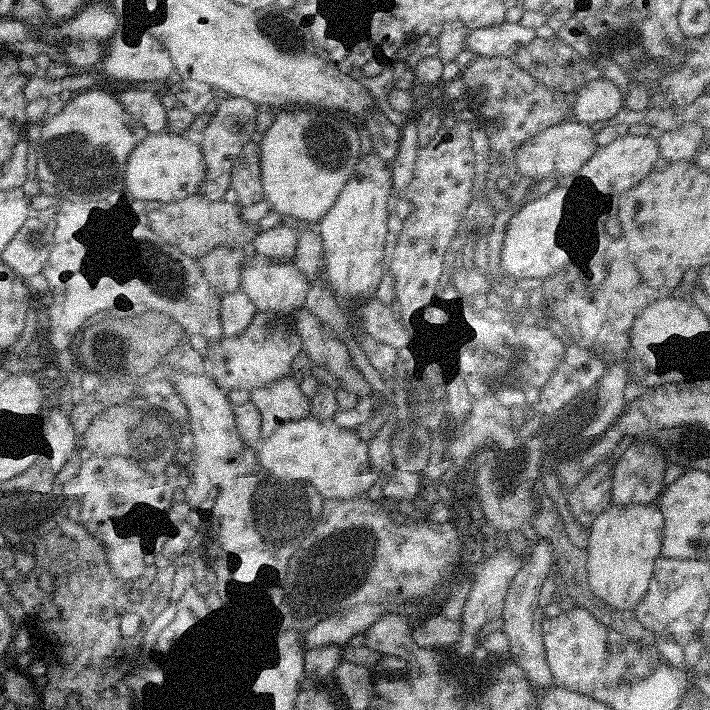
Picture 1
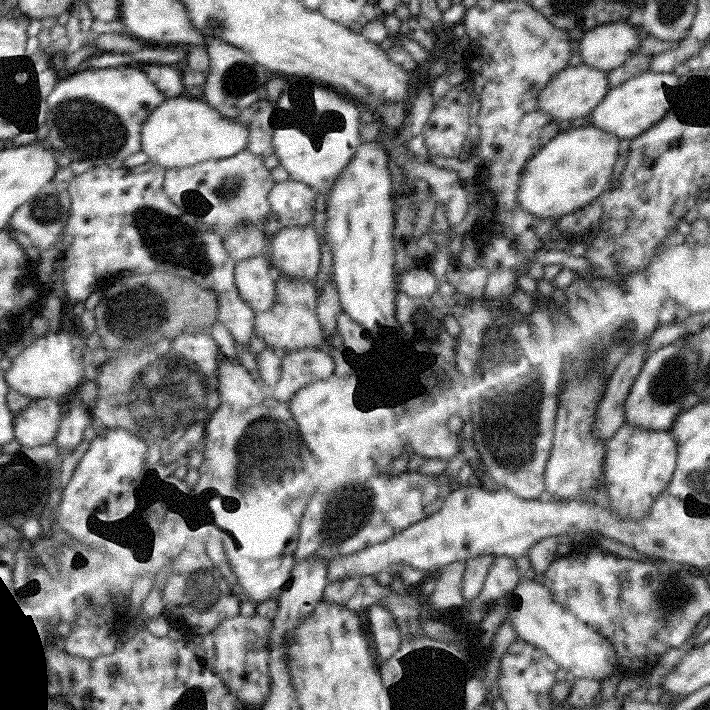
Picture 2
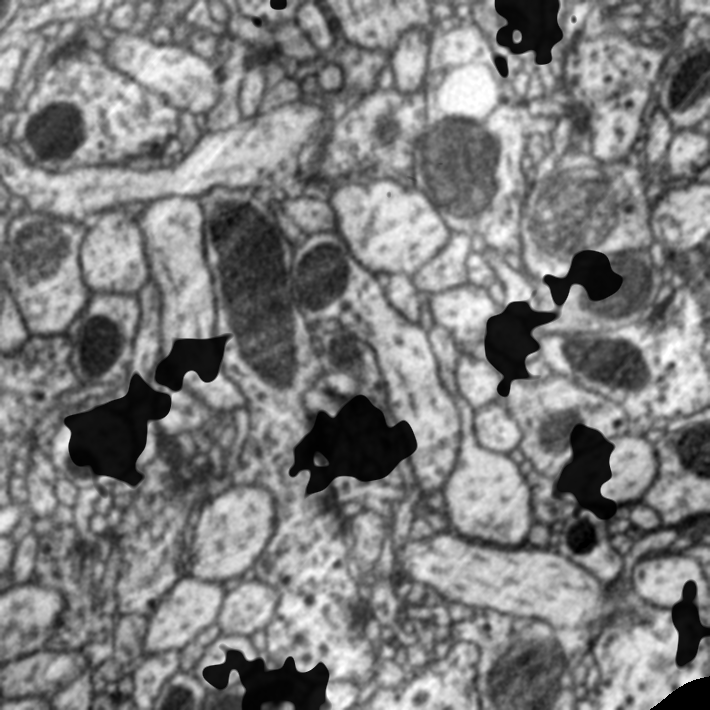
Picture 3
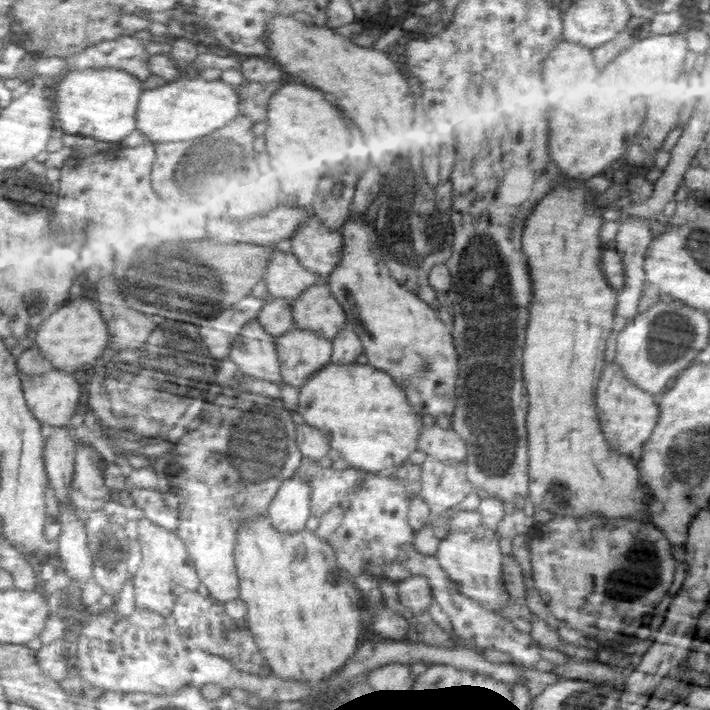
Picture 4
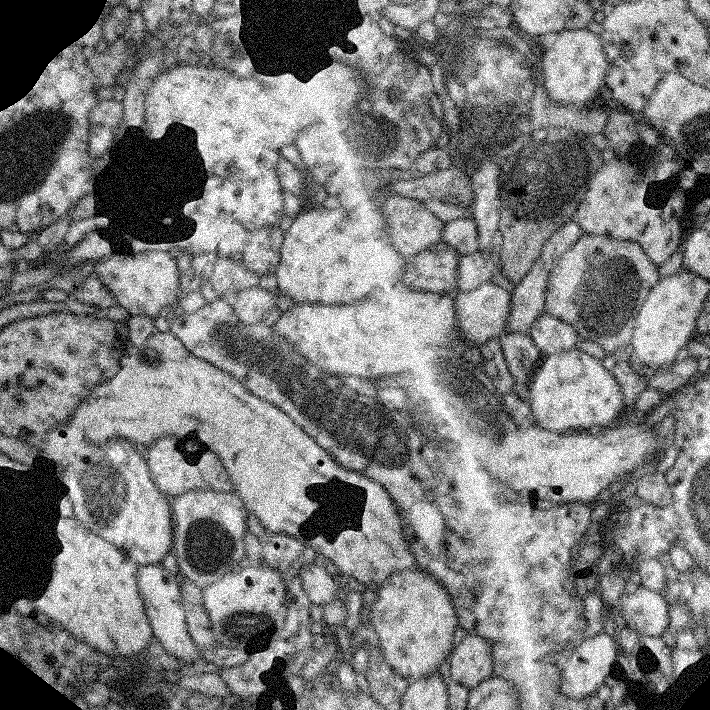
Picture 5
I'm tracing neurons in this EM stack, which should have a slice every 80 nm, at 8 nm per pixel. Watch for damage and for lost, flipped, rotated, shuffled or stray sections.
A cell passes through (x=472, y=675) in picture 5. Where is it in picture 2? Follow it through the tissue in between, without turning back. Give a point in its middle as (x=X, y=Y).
(x=572, y=94)

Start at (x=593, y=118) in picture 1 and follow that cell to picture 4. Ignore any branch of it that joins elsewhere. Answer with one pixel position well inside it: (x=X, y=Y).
(x=592, y=21)

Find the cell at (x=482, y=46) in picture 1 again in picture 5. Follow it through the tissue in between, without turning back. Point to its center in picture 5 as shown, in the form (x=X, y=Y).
(x=585, y=668)

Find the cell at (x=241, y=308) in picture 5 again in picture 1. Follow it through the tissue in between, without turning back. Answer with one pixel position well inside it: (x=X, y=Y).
(x=404, y=485)

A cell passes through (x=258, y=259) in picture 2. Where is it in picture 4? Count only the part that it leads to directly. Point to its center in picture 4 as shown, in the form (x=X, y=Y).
(x=284, y=278)

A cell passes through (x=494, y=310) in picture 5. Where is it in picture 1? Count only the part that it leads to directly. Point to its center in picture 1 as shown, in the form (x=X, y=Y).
(x=277, y=288)

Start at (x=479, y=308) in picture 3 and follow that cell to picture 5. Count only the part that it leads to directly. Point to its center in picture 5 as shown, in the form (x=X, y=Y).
(x=434, y=268)

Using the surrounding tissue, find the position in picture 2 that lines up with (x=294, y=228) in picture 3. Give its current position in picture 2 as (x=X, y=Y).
(x=460, y=440)

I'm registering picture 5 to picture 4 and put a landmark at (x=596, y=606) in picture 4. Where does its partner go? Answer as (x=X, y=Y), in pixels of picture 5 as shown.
(x=24, y=350)

